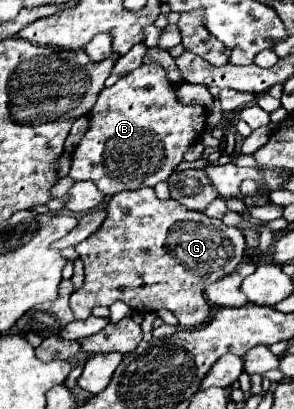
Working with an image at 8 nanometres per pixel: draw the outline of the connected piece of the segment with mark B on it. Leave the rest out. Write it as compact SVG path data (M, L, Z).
M155 62L143 64L113 86L103 88L89 112L89 130L71 156L67 176L75 182L95 182L105 196L155 186L157 182L167 180L183 162L191 144L203 134L207 118L203 106L185 106L175 94L175 84L167 80L165 68Z

